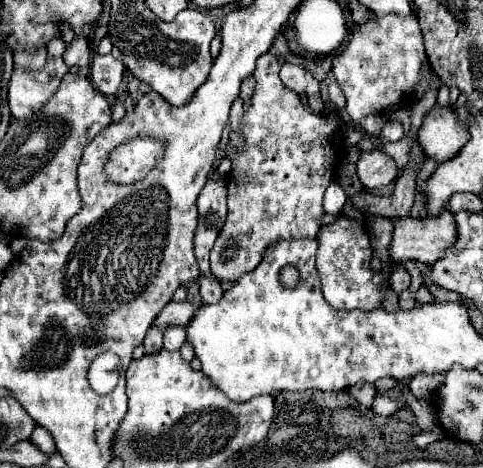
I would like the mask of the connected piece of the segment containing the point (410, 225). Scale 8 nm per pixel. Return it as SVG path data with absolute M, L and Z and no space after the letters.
M443 211L437 219L393 219L393 241L389 247L391 253L391 261L393 263L405 263L405 261L421 261L425 265L433 265L437 259L441 259L441 255L445 255L447 247L453 243L453 239L457 237L457 229L453 227L453 213L451 211Z

